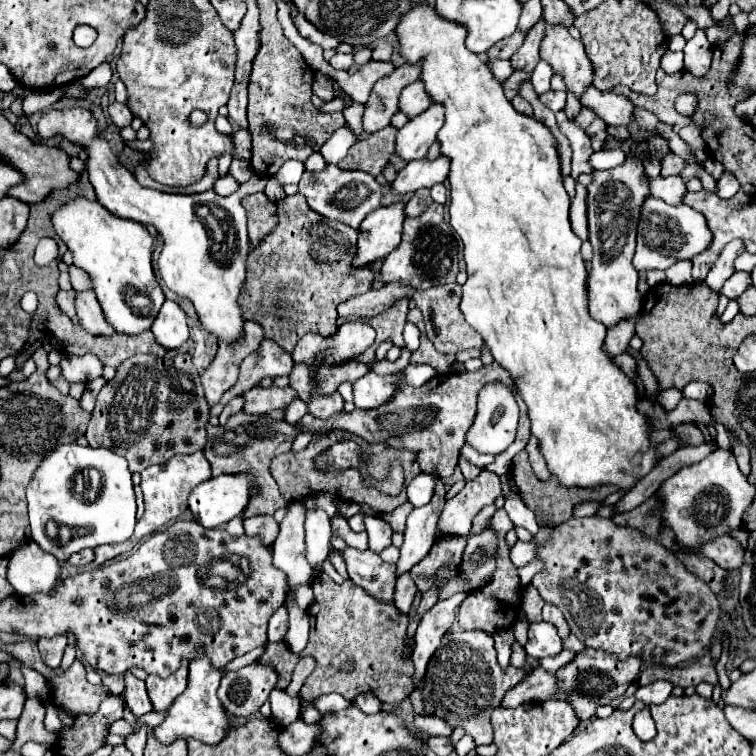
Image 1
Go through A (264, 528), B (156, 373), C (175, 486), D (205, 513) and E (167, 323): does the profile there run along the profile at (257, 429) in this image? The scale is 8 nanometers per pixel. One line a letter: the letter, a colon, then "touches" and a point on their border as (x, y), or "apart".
A: touches (258, 514)
B: touches (206, 436)
C: touches (208, 462)
D: touches (240, 474)
E: apart

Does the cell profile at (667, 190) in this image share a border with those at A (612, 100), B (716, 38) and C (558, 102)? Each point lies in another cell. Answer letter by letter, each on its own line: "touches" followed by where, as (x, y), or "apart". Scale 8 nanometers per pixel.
A: apart
B: apart
C: apart

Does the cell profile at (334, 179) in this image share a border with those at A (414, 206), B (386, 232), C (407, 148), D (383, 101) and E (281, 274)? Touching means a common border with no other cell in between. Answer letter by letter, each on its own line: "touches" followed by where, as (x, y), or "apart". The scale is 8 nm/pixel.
A: apart
B: touches (367, 215)
C: apart
D: apart
E: touches (322, 215)

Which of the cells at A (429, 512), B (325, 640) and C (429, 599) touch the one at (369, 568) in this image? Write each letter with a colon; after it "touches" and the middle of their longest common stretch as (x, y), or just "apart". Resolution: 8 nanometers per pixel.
A: touches (394, 570)
B: touches (368, 591)
C: apart

